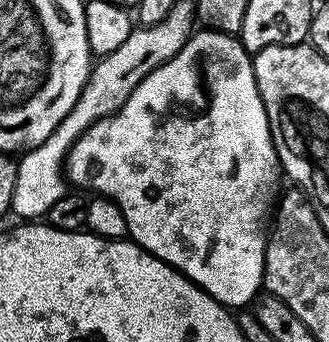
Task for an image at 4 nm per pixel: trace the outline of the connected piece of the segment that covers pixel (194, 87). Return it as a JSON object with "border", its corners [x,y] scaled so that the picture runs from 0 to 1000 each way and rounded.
{"border":[[[605,82],[568,114],[568,126],[535,158],[471,205],[456,205],[404,257],[404,269],[380,292],[380,304],[328,345],[295,351],[267,380],[216,427],[198,465],[198,520],[219,547],[267,544],[289,556],[292,570],[340,579],[362,599],[386,646],[386,678],[395,705],[432,719],[492,766],[508,766],[568,816],[608,836],[638,871],[653,871],[672,892],[693,901],[772,886],[799,833],[799,775],[818,693],[818,640],[830,626],[830,605],[851,576],[848,520],[854,488],[836,424],[824,406],[818,351],[805,327],[805,304],[787,278],[781,234],[775,231],[775,187],[766,161],[751,155],[739,126],[708,99],[675,99],[669,88]]]}

